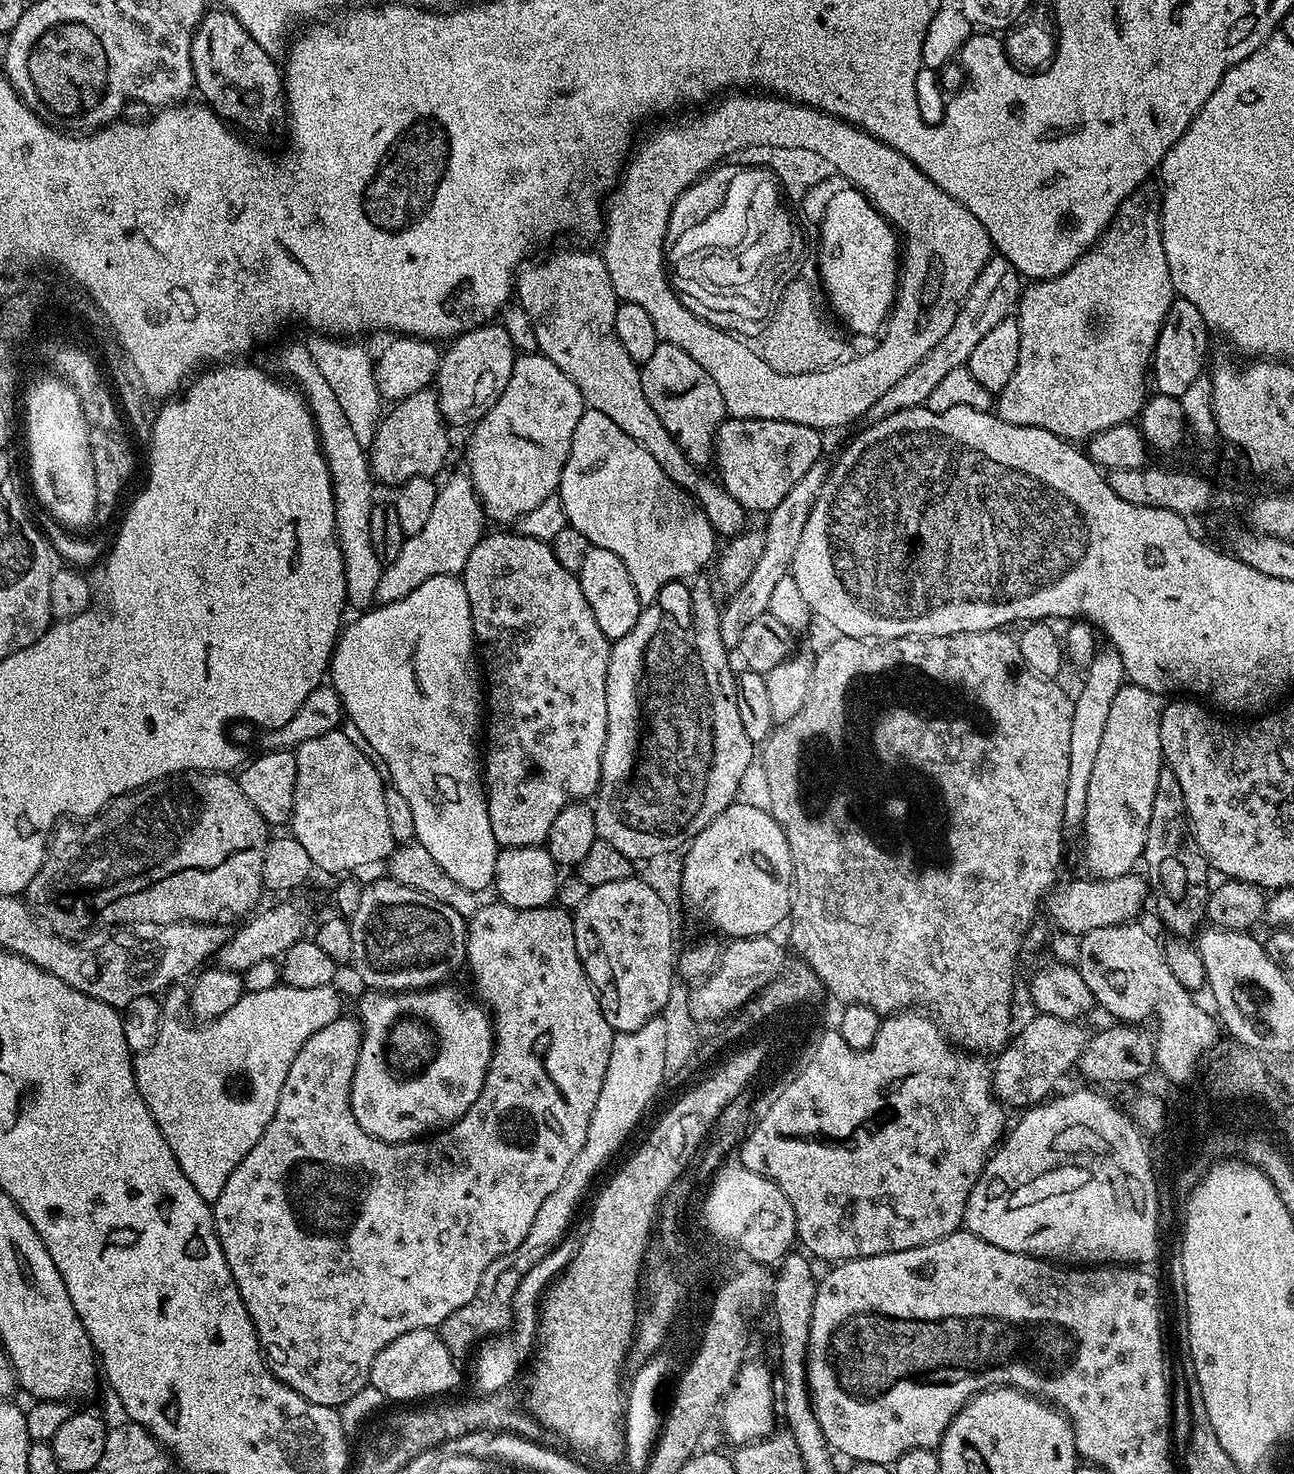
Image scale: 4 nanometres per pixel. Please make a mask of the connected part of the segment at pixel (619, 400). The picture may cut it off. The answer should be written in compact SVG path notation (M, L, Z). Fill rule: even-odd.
M564 248L537 264L525 263L517 271L514 296L518 307L530 314L539 355L550 358L578 386L585 405L606 414L622 434L630 434L665 474L700 505L717 537L731 538L745 531L744 508L720 482L700 473L703 471L670 438L670 432L654 414L654 406L646 402L640 368L626 354L614 330L618 297L603 255L599 251Z

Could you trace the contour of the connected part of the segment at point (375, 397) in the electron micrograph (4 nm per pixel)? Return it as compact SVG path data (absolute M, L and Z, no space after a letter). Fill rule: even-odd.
M322 334L320 358L314 358L314 362L325 376L325 382L329 383L330 390L337 396L337 401L341 404L341 409L345 411L358 442L368 448L371 447L373 438L376 436L376 429L379 427L382 401L377 389L373 357L371 354L369 356L360 345L352 342L354 341Z

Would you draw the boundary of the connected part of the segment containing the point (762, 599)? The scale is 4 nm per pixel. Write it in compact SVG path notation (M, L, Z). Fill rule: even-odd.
M819 460L792 486L788 494L778 506L767 515L768 520L764 525L764 537L766 538L766 547L762 552L761 561L754 566L754 571L750 574L749 581L740 587L736 593L729 598L728 604L723 605L719 613L720 626L719 634L722 638L725 649L736 650L740 644L740 638L744 629L750 625L757 616L762 616L768 611L771 595L779 582L792 569L794 554L797 553L798 544L802 538L802 532L805 530L806 520L809 517L810 510L814 502L820 496L821 488L828 478L830 471L829 463Z

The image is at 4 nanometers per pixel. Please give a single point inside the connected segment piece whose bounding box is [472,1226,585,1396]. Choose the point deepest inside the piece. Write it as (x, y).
(498, 1360)

